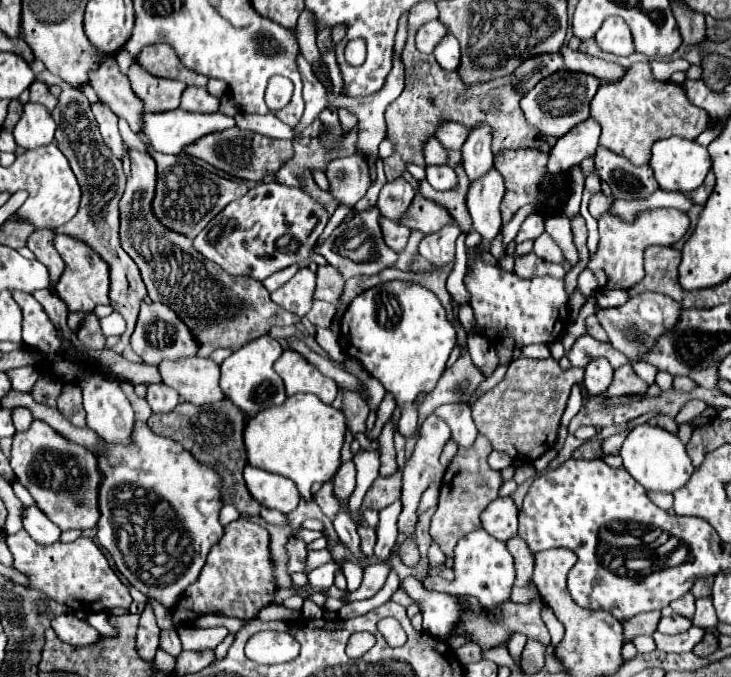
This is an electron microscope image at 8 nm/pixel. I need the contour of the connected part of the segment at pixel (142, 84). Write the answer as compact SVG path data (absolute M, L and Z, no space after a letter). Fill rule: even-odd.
M134 63L130 67L128 79L132 83L134 93L142 99L144 111L148 111L148 113L178 109L180 95L186 89L186 85L182 81L154 77L154 75L146 73L138 63Z

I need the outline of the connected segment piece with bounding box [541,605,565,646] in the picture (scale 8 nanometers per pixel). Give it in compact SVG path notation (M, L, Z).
M543 605L542 607L541 617L549 630L551 644L556 646L564 636L564 626L560 623L560 621L558 621L553 611L546 605Z

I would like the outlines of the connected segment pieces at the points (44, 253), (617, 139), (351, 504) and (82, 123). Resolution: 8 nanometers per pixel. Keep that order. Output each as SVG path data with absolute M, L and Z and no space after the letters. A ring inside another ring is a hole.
M36 229L26 243L26 247L36 255L36 259L48 267L52 287L58 283L60 275L64 273L64 261L60 259L60 253L54 249L54 237L56 231L52 229Z
M648 61L634 63L626 71L624 79L600 85L592 99L590 113L602 125L600 147L620 153L634 165L646 165L650 161L650 149L656 141L672 135L692 141L706 129L706 111L688 101L682 85L672 81L656 81L650 73Z
M356 453L354 455L354 465L356 465L356 489L348 499L348 509L350 513L356 515L362 497L366 495L368 487L372 481L378 477L378 467L380 467L380 453Z
M62 85L62 95L58 97L58 105L52 111L52 117L56 121L56 137L54 145L62 149L64 157L70 161L70 167L78 179L78 185L82 189L82 203L80 211L74 215L72 221L62 225L58 233L66 233L70 237L78 237L80 241L86 241L104 261L110 265L110 305L114 311L118 311L126 319L126 331L122 333L118 345L114 347L116 353L135 353L130 345L130 335L134 331L140 303L146 299L146 285L142 283L140 269L134 263L134 259L122 249L120 245L120 211L118 203L124 193L126 175L122 169L122 161L110 153L110 147L102 141L102 135L98 133L96 117L90 109L88 99L82 91L74 89L72 85Z

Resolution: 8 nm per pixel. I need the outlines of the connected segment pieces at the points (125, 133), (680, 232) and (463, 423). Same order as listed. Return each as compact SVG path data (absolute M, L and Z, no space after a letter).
M120 119L120 133L122 133L122 139L124 139L124 143L126 143L128 147L132 147L132 149L140 147L140 151L142 151L142 153L150 155L148 147L146 147L138 137L136 137L136 133L134 133L134 131L130 131L130 129L128 129L128 125L126 125L126 121L124 121L124 119Z
M650 209L648 213L640 213L634 221L622 221L612 213L604 213L600 219L600 243L598 251L590 255L586 267L596 275L600 285L600 273L606 275L606 287L630 289L644 279L644 249L648 245L674 245L688 231L688 217L678 209Z
M452 403L452 405L442 405L434 411L440 419L444 419L452 431L452 441L458 447L470 447L478 435L476 425L470 417L470 407L464 403Z

